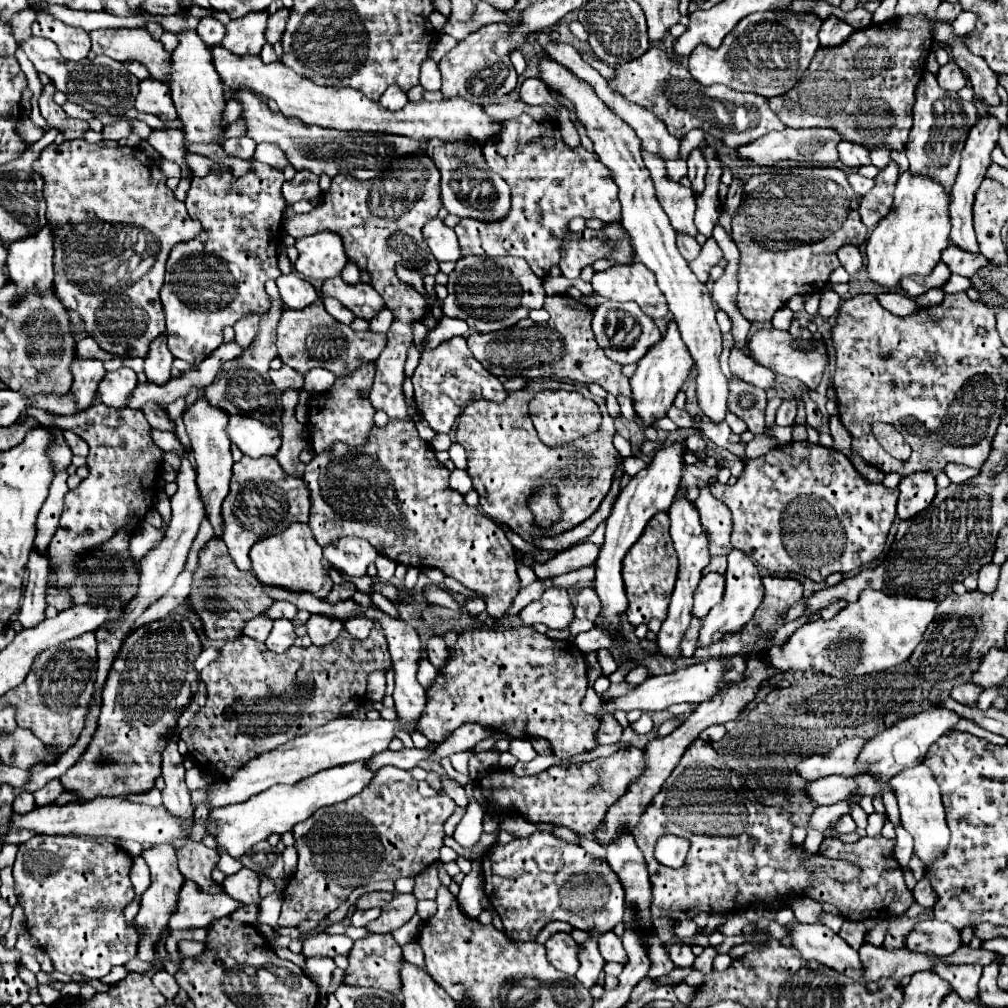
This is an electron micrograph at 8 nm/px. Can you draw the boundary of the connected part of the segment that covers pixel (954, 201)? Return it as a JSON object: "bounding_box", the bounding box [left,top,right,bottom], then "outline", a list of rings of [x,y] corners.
{"bounding_box":[951,115,1001,255],"outline":[[[985,115],[977,119],[977,125],[973,125],[973,129],[969,129],[969,137],[965,141],[965,149],[961,153],[961,169],[957,175],[957,181],[951,189],[951,243],[957,245],[963,251],[975,253],[979,255],[979,245],[975,239],[975,231],[973,231],[973,195],[977,191],[977,187],[981,185],[981,181],[985,179],[985,173],[989,169],[991,161],[991,151],[997,147],[997,139],[999,139],[999,129],[1001,123],[995,115]]]}

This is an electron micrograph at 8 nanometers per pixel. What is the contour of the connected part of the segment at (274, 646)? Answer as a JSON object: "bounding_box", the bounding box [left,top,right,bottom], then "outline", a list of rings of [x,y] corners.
{"bounding_box":[265,619,295,653],"outline":[[[277,619],[273,623],[269,637],[265,639],[265,645],[275,653],[283,653],[285,649],[289,649],[293,645],[293,641],[295,641],[293,623],[289,619]]]}

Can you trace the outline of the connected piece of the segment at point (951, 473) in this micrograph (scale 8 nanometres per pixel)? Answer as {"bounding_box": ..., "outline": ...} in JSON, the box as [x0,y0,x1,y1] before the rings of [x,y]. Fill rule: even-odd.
{"bounding_box":[945,463,979,483],"outline":[[[949,463],[945,467],[945,473],[947,477],[951,479],[951,483],[965,483],[967,479],[975,477],[979,469],[971,469],[971,467],[965,467],[965,465],[957,465],[957,463]]]}

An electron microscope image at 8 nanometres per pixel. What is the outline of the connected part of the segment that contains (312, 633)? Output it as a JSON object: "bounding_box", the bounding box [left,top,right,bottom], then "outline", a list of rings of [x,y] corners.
{"bounding_box":[307,615,343,645],"outline":[[[311,615],[311,619],[307,621],[307,635],[311,637],[311,641],[315,645],[327,645],[329,641],[333,641],[339,631],[343,629],[343,621],[339,619],[331,619],[327,615]]]}

